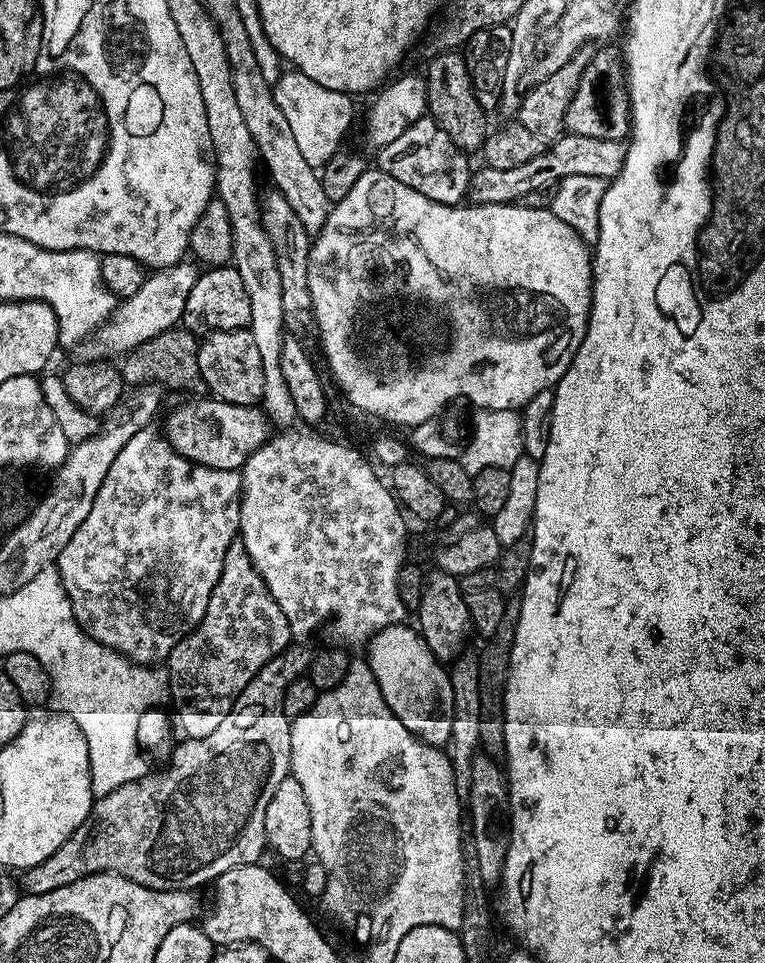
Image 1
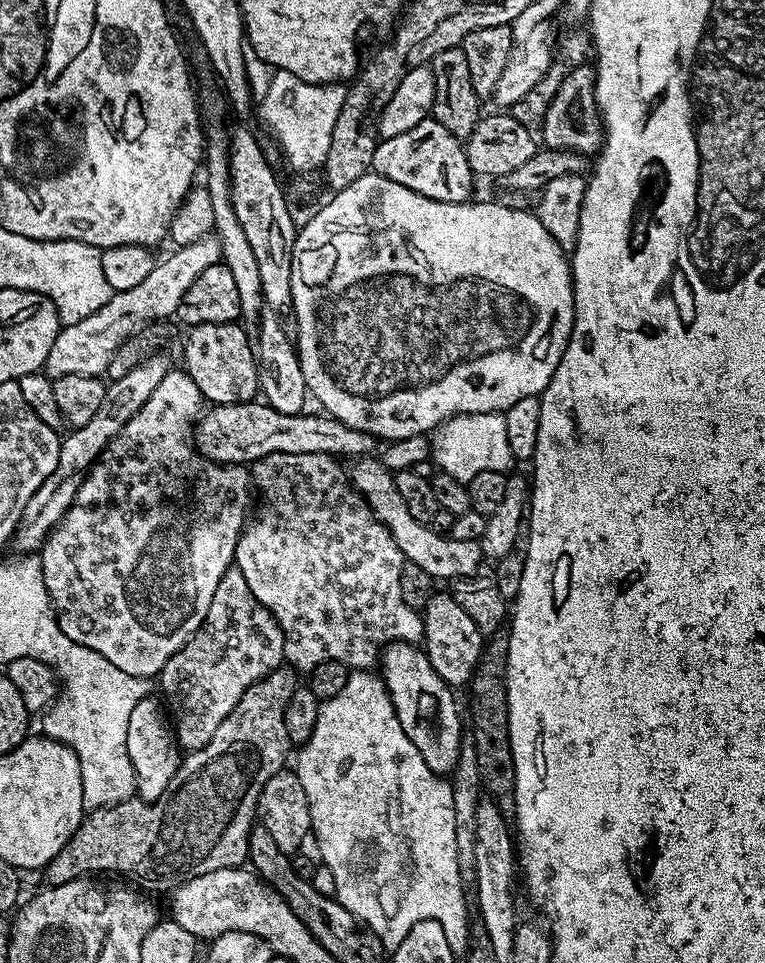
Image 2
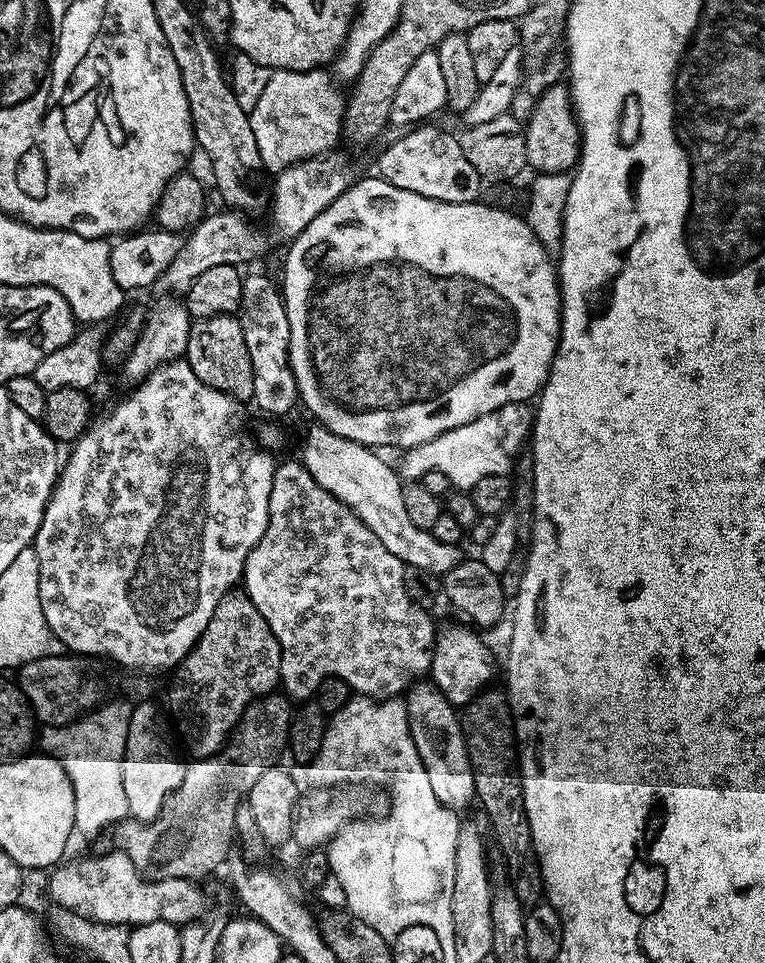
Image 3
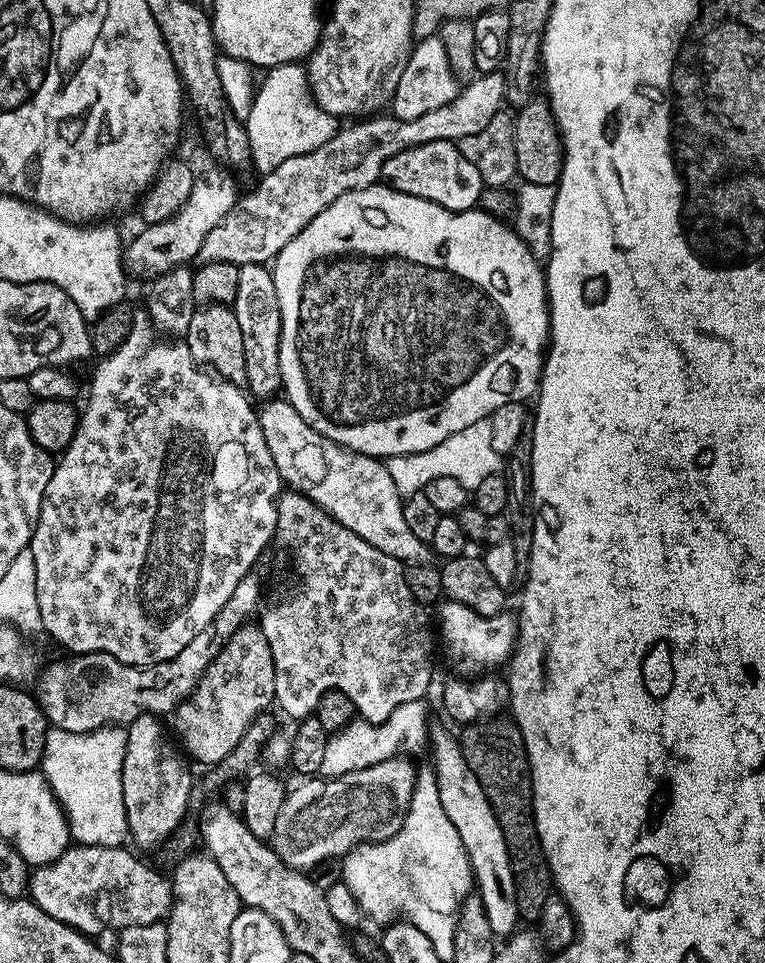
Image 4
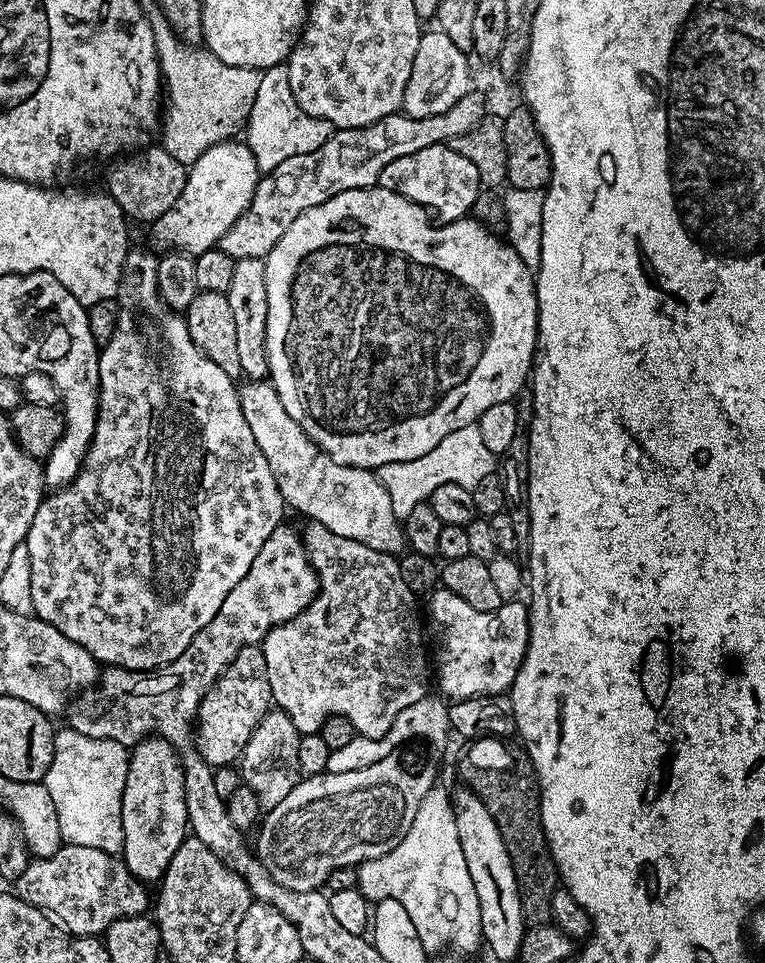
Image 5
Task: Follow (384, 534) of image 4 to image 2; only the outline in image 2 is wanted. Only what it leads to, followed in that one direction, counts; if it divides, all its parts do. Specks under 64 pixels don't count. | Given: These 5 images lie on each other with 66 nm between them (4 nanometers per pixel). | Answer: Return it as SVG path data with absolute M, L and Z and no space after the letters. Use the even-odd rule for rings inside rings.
M360 458L350 468L350 480L368 501L368 507L388 528L388 533L394 538L398 550L404 555L405 561L420 566L430 574L436 582L451 582L459 576L474 576L481 571L480 563L485 563L486 557L480 548L479 540L467 541L455 539L442 533L436 533L427 524L420 524L410 518L410 510L406 510L406 502L402 502L402 494L398 494L393 473L384 468L379 459Z

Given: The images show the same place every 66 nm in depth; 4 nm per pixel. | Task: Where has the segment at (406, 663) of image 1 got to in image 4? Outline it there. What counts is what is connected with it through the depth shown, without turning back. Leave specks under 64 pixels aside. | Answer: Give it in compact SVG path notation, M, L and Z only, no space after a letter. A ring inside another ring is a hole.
M434 723L430 728L430 748L432 744L432 761L430 767L436 773L438 799L442 801L442 810L446 810L446 818L454 822L454 830L458 830L458 838L462 838L462 846L468 855L472 867L474 888L481 898L485 916L490 924L490 930L496 938L507 938L517 931L518 917L516 914L516 899L514 898L514 874L510 870L510 854L506 850L506 838L502 838L502 826L498 826L498 818L494 818L494 810L490 810L490 802L460 749L460 741L451 736L442 725Z

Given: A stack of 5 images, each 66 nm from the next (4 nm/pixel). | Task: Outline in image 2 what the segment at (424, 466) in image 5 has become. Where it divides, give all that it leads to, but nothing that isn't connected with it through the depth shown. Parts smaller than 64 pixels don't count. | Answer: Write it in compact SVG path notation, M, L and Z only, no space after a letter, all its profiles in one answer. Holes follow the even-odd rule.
M499 412L460 413L444 421L433 433L432 456L441 471L464 483L485 470L509 473L516 464L508 442L507 420Z

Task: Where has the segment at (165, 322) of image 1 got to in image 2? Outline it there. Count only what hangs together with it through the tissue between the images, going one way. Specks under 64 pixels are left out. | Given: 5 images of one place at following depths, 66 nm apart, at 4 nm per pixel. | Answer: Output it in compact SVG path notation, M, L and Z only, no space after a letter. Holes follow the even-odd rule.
M212 234L177 247L166 260L161 259L150 270L150 274L138 286L130 290L113 292L110 302L102 306L90 318L82 318L82 322L65 324L54 338L54 346L50 346L50 354L46 358L43 371L52 380L57 380L68 374L86 374L87 376L103 377L110 366L110 360L115 351L128 338L142 331L149 324L157 321L167 321L180 309L182 298L195 278L207 267L221 263L223 252L219 239Z

